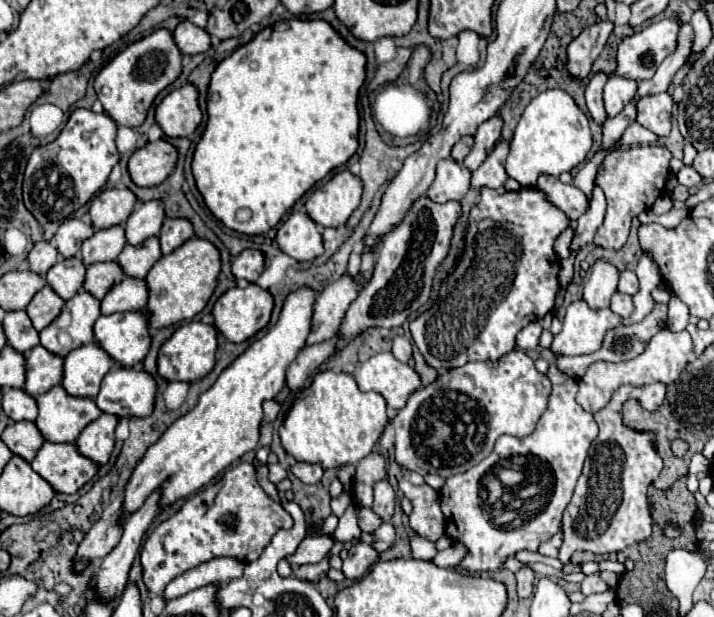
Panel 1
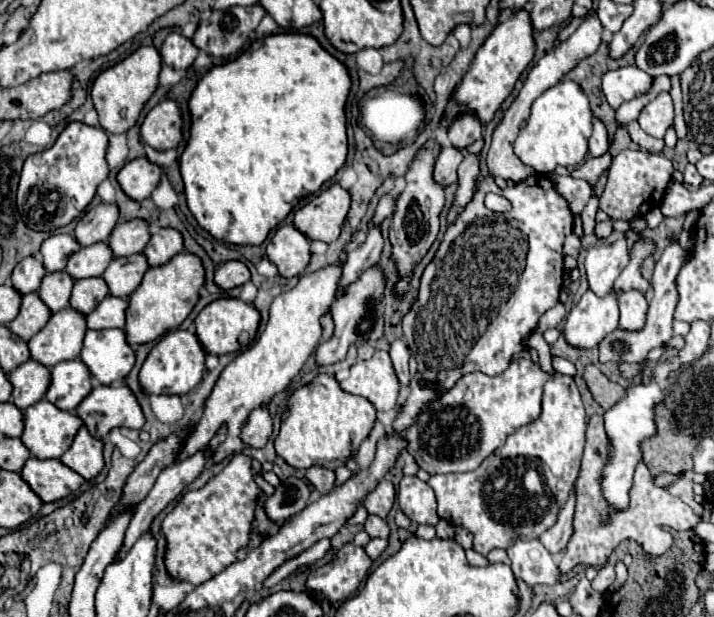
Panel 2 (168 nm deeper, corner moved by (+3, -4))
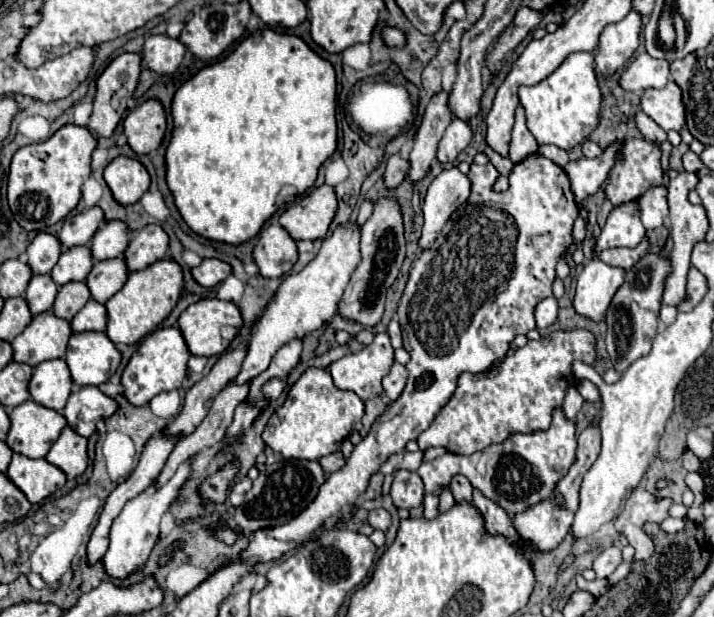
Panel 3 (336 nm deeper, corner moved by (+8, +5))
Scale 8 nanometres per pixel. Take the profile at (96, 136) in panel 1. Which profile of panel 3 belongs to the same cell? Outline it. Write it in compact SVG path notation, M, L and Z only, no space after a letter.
M65 124L49 140L23 146L15 152L9 172L9 206L15 220L29 232L41 232L65 218L81 200L81 186L91 176L91 154L97 136L83 126Z

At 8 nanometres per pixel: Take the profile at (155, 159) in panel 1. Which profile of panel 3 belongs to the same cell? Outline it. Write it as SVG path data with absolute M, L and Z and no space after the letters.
M119 156L105 168L105 182L119 204L135 204L149 188L149 172L139 160Z

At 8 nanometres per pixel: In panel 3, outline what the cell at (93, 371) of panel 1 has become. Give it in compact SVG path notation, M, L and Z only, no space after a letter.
M55 358L35 366L29 392L35 402L53 410L63 410L71 394L71 386L73 380L69 378L69 366L65 366L63 358Z

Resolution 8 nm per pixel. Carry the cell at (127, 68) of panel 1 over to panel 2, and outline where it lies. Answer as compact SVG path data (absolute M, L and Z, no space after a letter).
M140 47L118 65L102 71L92 85L92 101L100 117L100 125L106 133L126 133L136 125L142 105L152 97L158 87L158 73L162 59L156 47Z

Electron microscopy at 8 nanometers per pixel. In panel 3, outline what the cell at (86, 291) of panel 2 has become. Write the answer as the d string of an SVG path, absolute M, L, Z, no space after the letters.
M69 282L65 286L59 288L57 300L53 304L53 314L57 314L59 318L71 320L91 298L89 294L89 286L85 282Z

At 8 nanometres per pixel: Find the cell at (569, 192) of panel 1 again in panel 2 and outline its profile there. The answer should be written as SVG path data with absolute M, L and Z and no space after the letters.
M550 173L548 177L554 181L558 193L568 199L572 213L574 213L574 215L580 215L580 213L584 211L588 199L590 199L592 193L594 193L592 187L590 187L584 179L574 179L572 175L560 177L560 175L556 175L556 173Z

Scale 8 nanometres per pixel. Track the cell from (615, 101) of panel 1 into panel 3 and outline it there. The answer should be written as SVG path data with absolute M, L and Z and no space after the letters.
M639 54L619 76L619 86L627 92L643 92L647 88L663 88L669 82L669 62Z

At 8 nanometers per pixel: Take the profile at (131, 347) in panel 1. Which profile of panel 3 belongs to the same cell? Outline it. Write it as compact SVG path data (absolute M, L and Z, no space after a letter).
M79 332L69 340L65 362L79 386L107 382L121 364L121 352L105 332Z

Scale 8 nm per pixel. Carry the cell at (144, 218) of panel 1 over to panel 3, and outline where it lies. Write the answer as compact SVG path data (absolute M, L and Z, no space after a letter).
M123 220L105 222L91 240L91 254L95 260L109 260L121 256L129 246L129 226Z

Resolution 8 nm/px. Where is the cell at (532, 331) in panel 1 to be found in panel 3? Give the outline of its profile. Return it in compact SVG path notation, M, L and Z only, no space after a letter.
M563 408L553 410L553 422L547 430L537 430L529 434L515 432L505 442L487 446L471 456L443 454L431 462L423 462L417 474L425 482L425 492L439 496L443 488L451 486L453 476L465 476L475 490L483 496L499 504L509 516L521 514L527 508L551 498L557 482L567 474L569 466L575 460L577 436L575 436L575 420L569 420Z

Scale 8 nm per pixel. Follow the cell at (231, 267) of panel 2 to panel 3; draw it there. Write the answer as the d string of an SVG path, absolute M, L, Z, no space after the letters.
M205 258L205 260L201 262L201 266L193 268L191 272L193 272L193 278L195 278L201 286L213 288L215 284L219 284L219 282L223 282L227 276L231 276L231 274L233 274L233 268L231 268L231 264L227 264L227 262L223 262L223 260Z

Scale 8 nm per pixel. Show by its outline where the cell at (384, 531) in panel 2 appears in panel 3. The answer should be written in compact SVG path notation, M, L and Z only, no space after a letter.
M385 508L371 510L371 512L369 512L369 524L371 524L373 528L385 532L385 530L391 526L391 516L389 516L389 512L387 512Z

